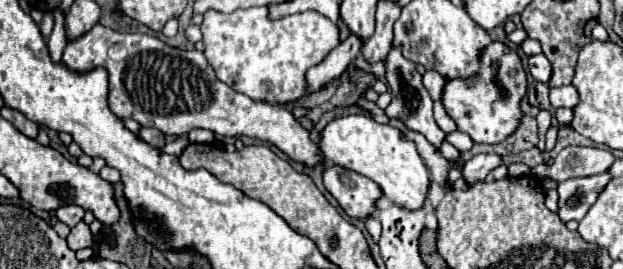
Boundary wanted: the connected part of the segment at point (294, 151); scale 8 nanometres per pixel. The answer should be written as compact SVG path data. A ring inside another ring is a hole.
M96 23L88 33L80 35L74 41L68 41L62 61L68 69L72 71L90 71L92 67L104 67L110 73L110 109L118 117L130 117L136 119L142 127L156 127L164 135L176 135L180 137L182 133L188 133L196 127L210 129L218 135L226 137L258 137L262 141L274 143L280 151L284 151L292 161L300 161L306 165L316 165L320 161L318 149L306 129L302 129L296 121L296 117L282 105L266 105L266 103L256 103L250 101L244 93L238 93L230 89L226 83L218 81L214 77L214 69L210 69L204 53L200 51L182 51L174 49L160 39L152 35L142 35L142 33L118 33L112 31L100 23Z

